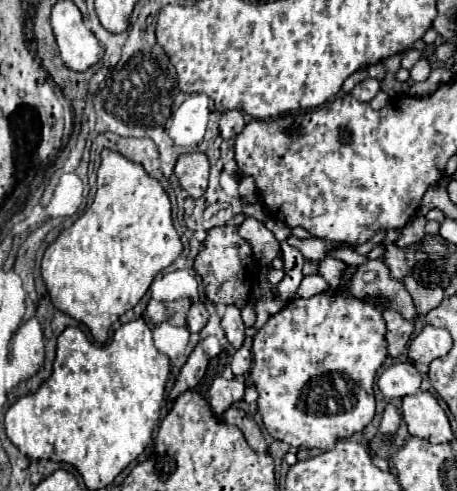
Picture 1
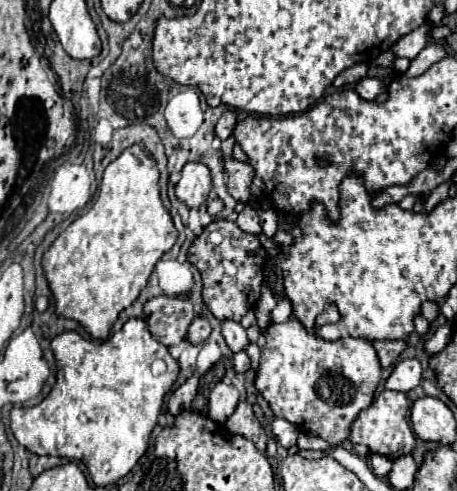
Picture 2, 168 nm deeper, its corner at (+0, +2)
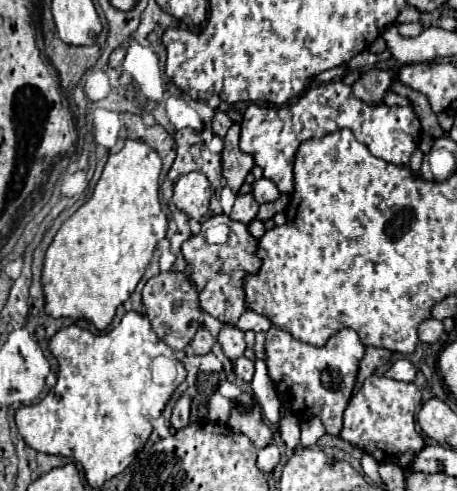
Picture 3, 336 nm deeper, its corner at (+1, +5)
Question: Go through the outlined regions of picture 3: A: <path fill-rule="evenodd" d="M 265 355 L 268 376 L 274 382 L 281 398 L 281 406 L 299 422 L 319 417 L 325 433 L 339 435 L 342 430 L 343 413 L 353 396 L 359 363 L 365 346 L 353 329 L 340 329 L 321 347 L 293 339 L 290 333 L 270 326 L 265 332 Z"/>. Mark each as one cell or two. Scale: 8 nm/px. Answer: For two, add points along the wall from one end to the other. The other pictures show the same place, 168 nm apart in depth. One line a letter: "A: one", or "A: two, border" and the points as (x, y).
A: one

